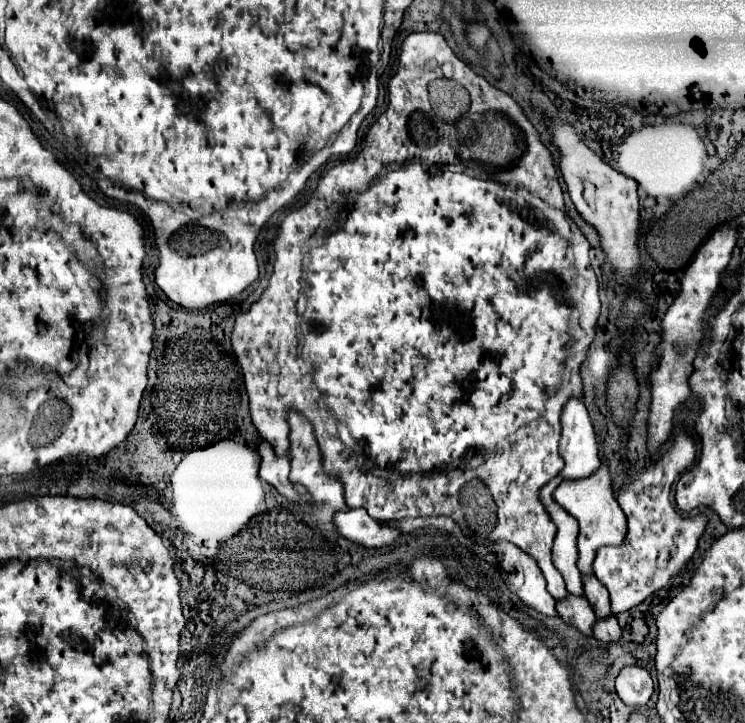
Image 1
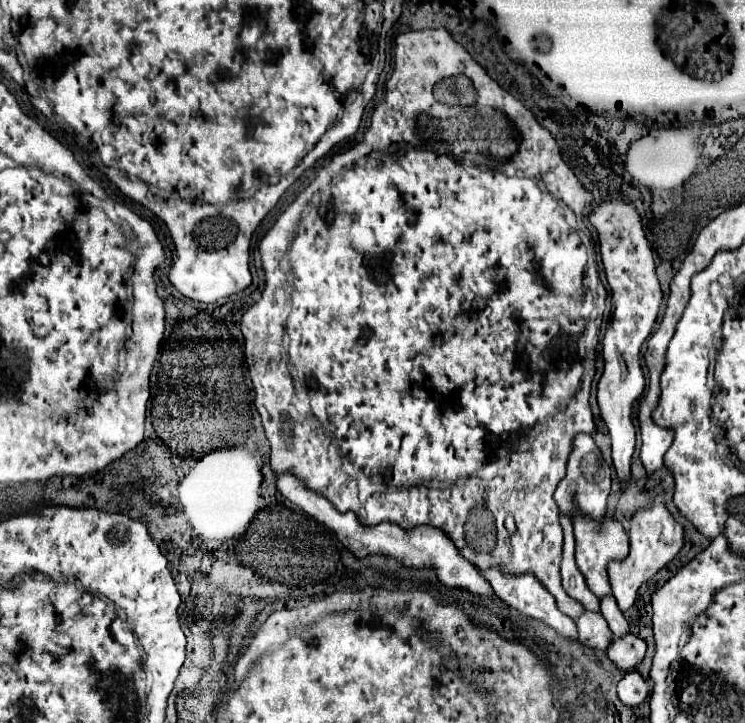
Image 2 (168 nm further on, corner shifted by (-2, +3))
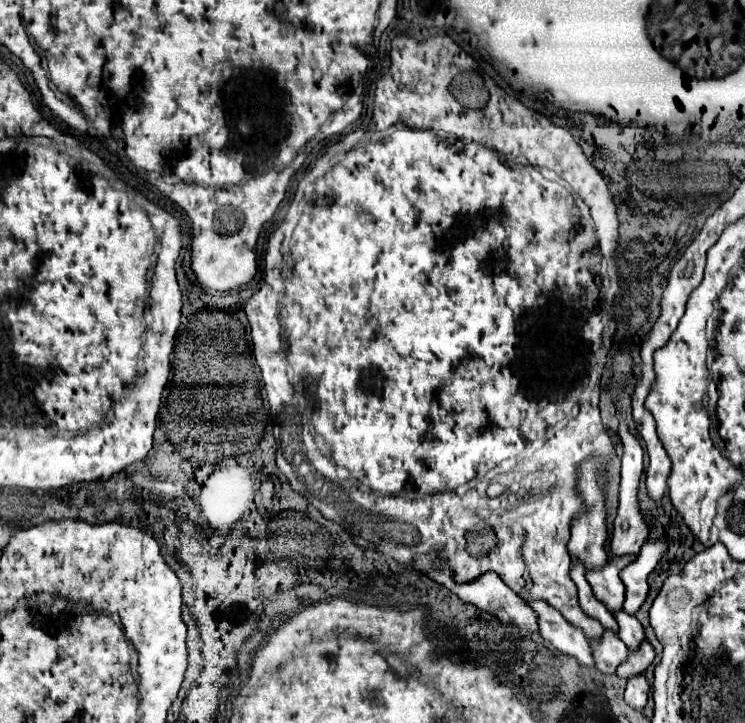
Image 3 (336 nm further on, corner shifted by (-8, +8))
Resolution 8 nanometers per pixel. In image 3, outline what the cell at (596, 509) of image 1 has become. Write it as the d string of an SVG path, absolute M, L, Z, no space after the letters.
M622 555L620 559L608 559L610 563L606 563L604 567L600 567L600 571L588 571L586 579L596 595L596 599L600 599L612 613L616 609L622 607L624 603L624 583L620 581L618 573L636 559L636 555Z

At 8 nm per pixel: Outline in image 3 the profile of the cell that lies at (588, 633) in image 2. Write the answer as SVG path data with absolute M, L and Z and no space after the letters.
M604 629L600 639L590 639L590 647L596 667L604 673L614 673L616 667L628 657L628 647L624 647L620 637L608 629Z

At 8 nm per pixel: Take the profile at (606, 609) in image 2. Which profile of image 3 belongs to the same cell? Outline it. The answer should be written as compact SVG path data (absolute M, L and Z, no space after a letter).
M624 609L616 611L614 613L618 625L620 625L620 631L618 631L618 637L626 643L628 649L636 649L646 637L644 637L644 629L640 625L640 621L632 615L628 615Z

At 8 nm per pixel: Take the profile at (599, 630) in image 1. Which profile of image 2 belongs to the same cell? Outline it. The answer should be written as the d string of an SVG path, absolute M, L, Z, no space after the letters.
M634 634L622 636L622 640L614 638L614 644L608 648L608 658L614 662L616 668L632 672L642 662L646 654L646 642Z

